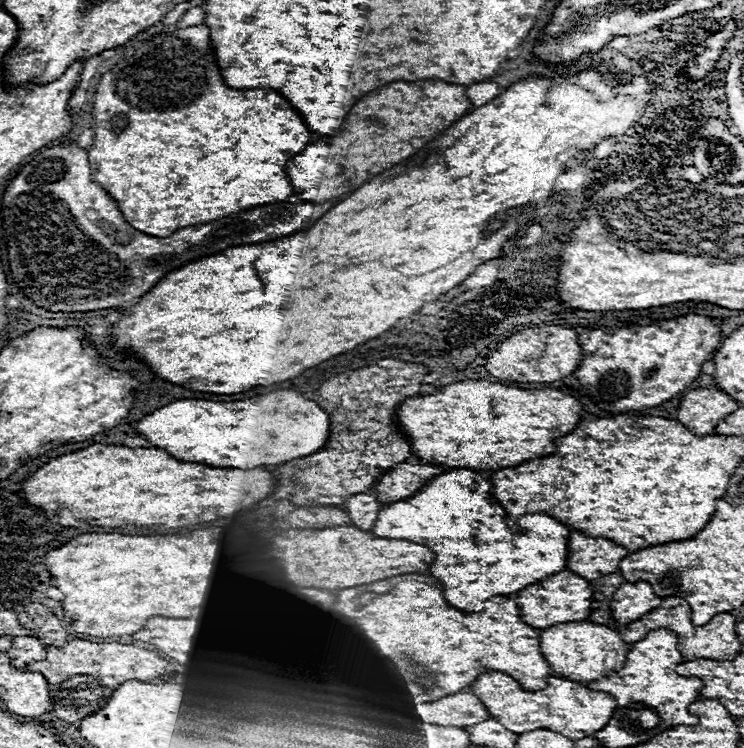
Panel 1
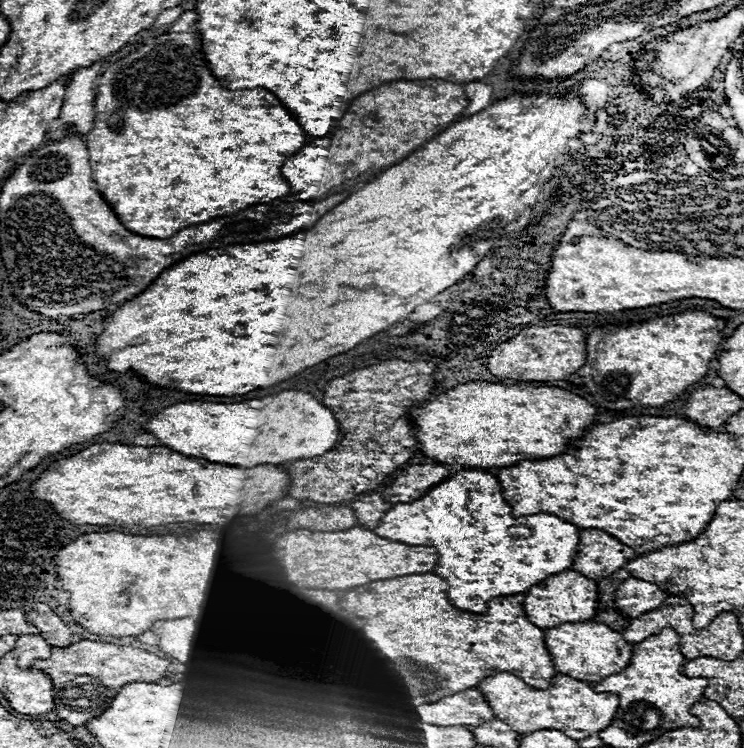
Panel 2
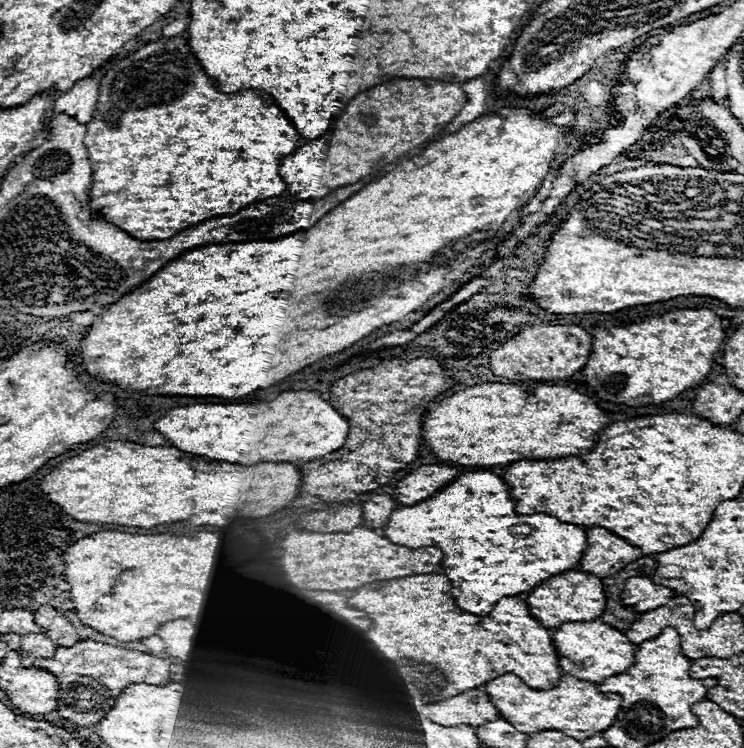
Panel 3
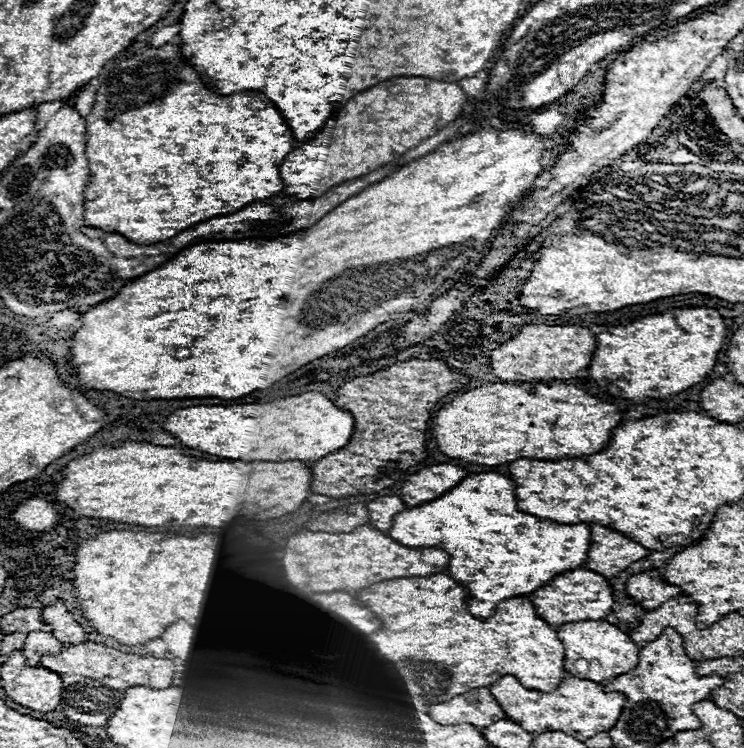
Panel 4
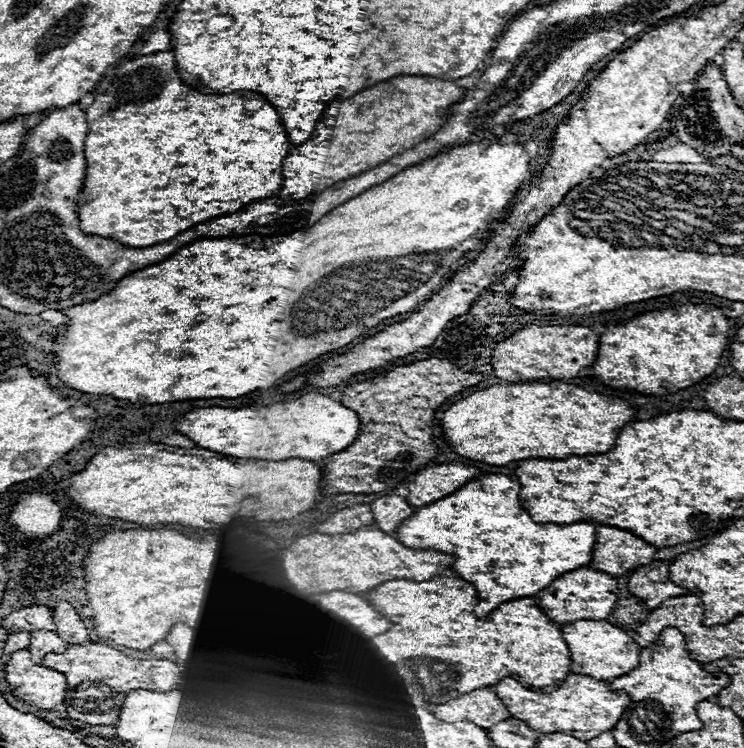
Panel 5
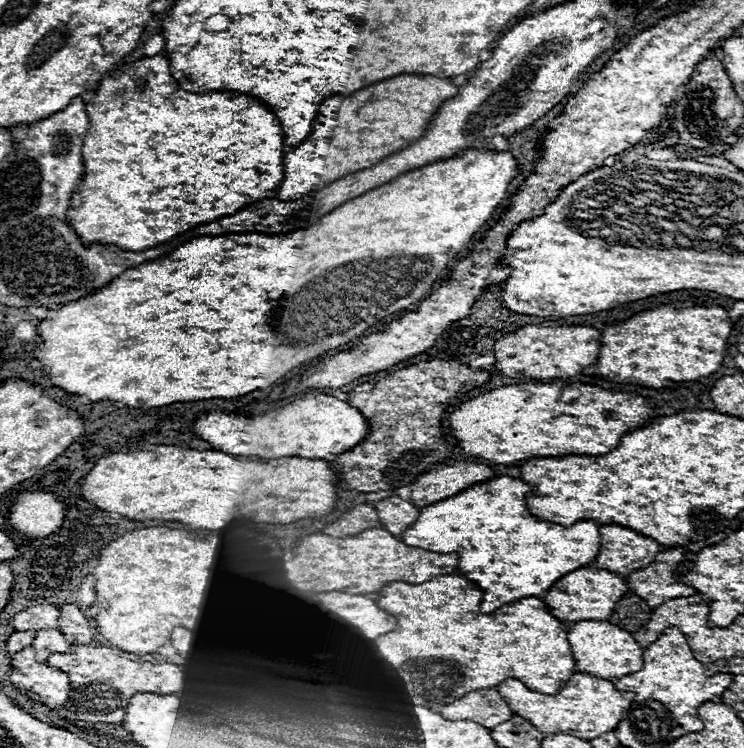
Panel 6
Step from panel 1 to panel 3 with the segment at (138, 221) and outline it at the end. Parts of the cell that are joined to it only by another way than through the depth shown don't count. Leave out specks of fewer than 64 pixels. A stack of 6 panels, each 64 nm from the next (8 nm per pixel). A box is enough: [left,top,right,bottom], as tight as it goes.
[86,36,300,240]

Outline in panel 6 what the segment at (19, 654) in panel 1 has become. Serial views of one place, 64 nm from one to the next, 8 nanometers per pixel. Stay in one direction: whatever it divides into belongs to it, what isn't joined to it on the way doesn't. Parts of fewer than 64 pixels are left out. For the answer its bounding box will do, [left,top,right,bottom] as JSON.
[32,630,72,662]

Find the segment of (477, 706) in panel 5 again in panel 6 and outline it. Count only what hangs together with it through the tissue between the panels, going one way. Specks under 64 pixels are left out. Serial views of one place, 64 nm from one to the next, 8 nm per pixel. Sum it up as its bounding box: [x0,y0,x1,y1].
[440,688,514,728]

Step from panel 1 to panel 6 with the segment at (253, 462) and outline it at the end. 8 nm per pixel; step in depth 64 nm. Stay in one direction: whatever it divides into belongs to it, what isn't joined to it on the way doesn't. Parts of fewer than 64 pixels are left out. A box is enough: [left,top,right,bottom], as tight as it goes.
[194,392,368,458]

